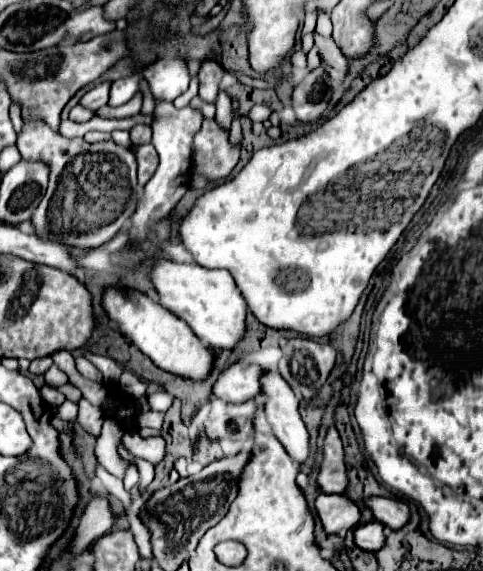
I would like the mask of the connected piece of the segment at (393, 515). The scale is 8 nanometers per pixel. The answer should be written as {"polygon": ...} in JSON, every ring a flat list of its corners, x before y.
{"polygon":[[368,498,366,506,374,512,374,518,388,526,390,530,400,530,410,520,410,508,406,502,396,498]]}

